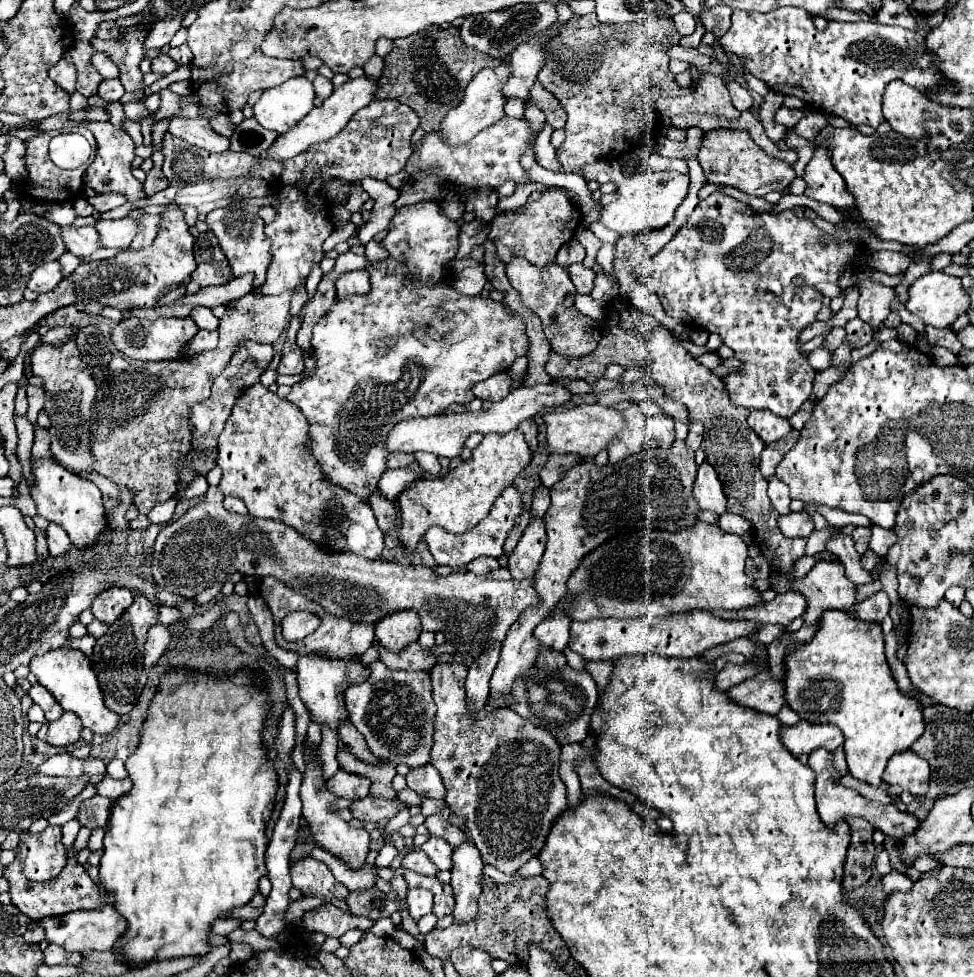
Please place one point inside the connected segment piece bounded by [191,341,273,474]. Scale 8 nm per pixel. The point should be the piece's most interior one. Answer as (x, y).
(249, 362)

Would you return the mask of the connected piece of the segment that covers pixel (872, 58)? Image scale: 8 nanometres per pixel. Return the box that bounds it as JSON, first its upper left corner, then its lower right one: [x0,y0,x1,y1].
[721,8,943,128]

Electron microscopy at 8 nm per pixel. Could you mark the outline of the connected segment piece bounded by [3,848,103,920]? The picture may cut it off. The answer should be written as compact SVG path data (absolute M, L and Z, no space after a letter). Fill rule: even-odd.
M67 850L67 864L61 870L61 876L53 878L53 882L29 882L25 874L21 874L21 860L15 858L11 864L3 868L3 878L9 882L9 896L11 902L33 920L39 920L43 916L57 916L71 910L91 910L103 906L97 884L89 878L87 870L77 862L77 850Z

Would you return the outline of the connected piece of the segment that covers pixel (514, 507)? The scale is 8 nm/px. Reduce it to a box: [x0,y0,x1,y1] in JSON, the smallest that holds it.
[425,484,523,568]

